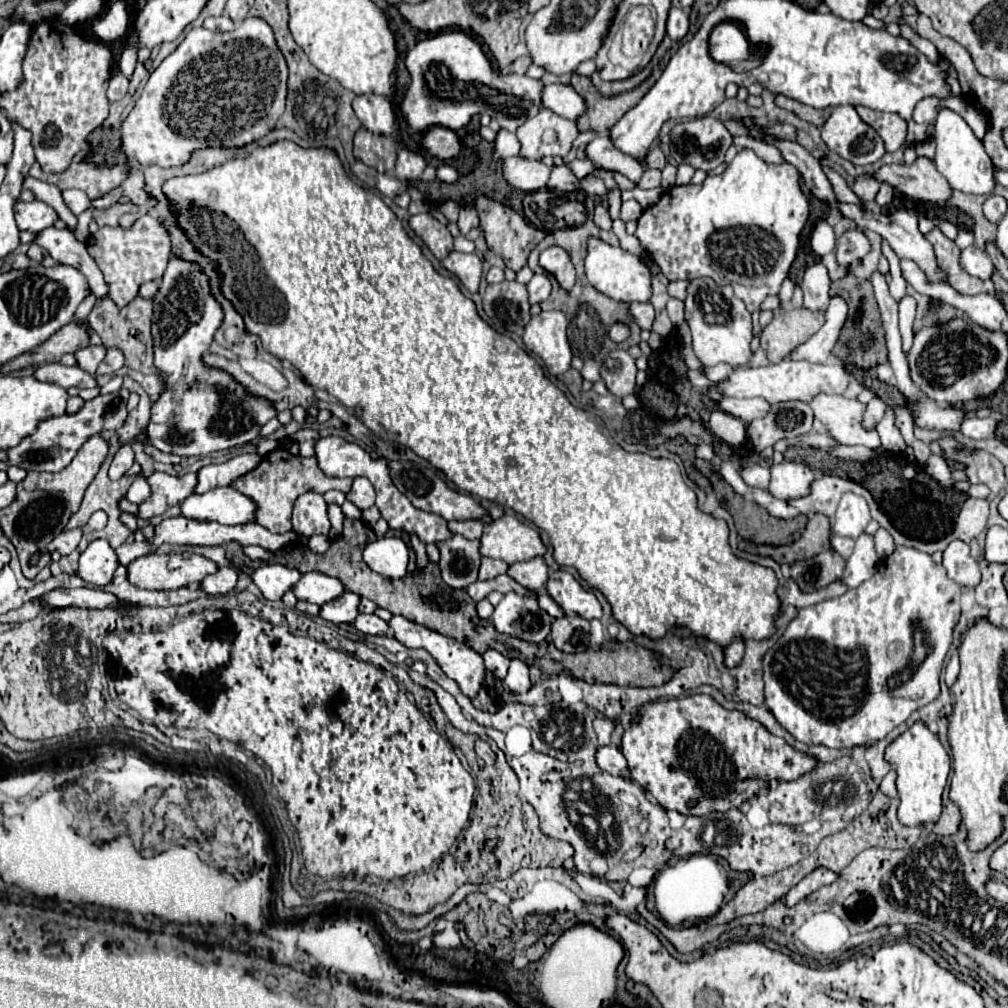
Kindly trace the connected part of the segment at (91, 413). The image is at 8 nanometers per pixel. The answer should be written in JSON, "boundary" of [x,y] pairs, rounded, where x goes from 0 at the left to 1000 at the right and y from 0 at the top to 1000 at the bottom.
{"boundary":[[[121,384],[115,390],[109,392],[97,392],[91,398],[85,398],[75,410],[63,410],[58,414],[48,414],[44,418],[38,420],[36,428],[28,434],[24,434],[16,443],[10,443],[6,447],[8,451],[8,461],[20,463],[24,467],[46,467],[46,469],[54,469],[54,467],[62,467],[77,449],[77,445],[91,434],[97,432],[105,426],[119,426],[125,418],[125,398],[127,396],[127,388]]]}

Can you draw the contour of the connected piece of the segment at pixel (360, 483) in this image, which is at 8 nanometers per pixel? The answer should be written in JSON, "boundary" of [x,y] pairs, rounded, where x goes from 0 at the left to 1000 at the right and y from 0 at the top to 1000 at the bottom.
{"boundary":[[[355,473],[355,475],[351,475],[351,481],[349,481],[349,485],[347,485],[347,489],[343,491],[343,495],[345,497],[349,497],[355,505],[365,505],[365,503],[369,503],[371,501],[371,483],[369,483],[369,479],[365,477],[365,475],[359,475],[359,473]]]}

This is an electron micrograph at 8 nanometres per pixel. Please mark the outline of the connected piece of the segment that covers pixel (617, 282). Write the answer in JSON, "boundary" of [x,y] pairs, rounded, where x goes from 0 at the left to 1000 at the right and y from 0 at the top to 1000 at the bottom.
{"boundary":[[[585,237],[585,241],[583,241],[581,275],[591,289],[603,293],[605,297],[617,299],[617,301],[645,299],[645,295],[647,295],[647,285],[645,285],[647,271],[639,263],[639,259],[633,253],[627,253],[615,245],[607,245],[595,237]]]}

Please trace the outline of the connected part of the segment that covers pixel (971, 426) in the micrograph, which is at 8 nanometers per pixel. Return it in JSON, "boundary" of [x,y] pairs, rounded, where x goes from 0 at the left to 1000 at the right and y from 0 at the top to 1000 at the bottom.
{"boundary":[[[962,414],[958,416],[958,420],[954,420],[952,428],[956,430],[956,434],[960,436],[980,436],[980,434],[986,434],[986,428],[990,424],[992,416],[986,416],[986,414],[978,414],[978,416],[970,416],[970,414]]]}

